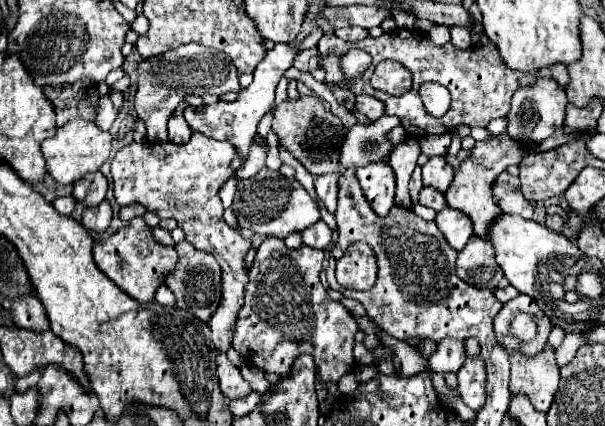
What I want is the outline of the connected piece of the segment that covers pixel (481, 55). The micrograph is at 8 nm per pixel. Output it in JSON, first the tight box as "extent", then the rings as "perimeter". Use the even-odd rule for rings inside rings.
{"extent":[317,30,540,136],"perimeter":[[[392,30],[382,34],[380,38],[368,38],[362,42],[356,42],[358,48],[366,50],[372,56],[372,66],[378,64],[378,60],[398,60],[402,62],[410,72],[412,72],[412,88],[402,94],[402,96],[390,96],[380,90],[374,90],[368,82],[372,76],[372,66],[360,76],[360,78],[345,78],[339,66],[340,56],[349,49],[349,42],[335,36],[335,34],[325,34],[318,42],[317,50],[319,57],[322,58],[322,69],[325,69],[325,82],[339,82],[341,77],[349,81],[350,90],[354,94],[368,94],[384,102],[386,114],[396,114],[402,120],[402,126],[406,128],[408,136],[428,136],[428,134],[444,134],[444,132],[454,132],[460,124],[466,124],[470,128],[480,126],[486,128],[490,120],[500,118],[510,112],[510,100],[512,94],[518,88],[532,86],[536,78],[540,76],[536,70],[534,72],[518,72],[510,70],[500,52],[496,52],[496,46],[488,42],[486,46],[476,46],[470,50],[458,50],[452,44],[436,46],[428,34],[418,32],[418,30]],[[422,82],[438,82],[446,86],[452,94],[452,104],[450,110],[442,118],[434,118],[428,112],[422,112],[422,100],[418,94],[418,88]]]}

